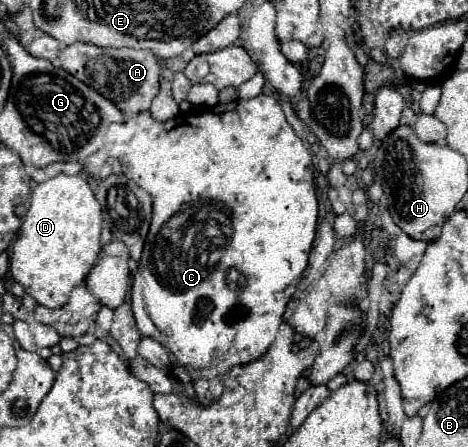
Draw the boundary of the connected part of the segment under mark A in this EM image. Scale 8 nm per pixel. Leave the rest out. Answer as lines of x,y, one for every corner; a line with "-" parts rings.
72,43
58,51
56,65
114,101
128,117
148,111
152,99
160,93
160,65
148,49
100,49
86,43

